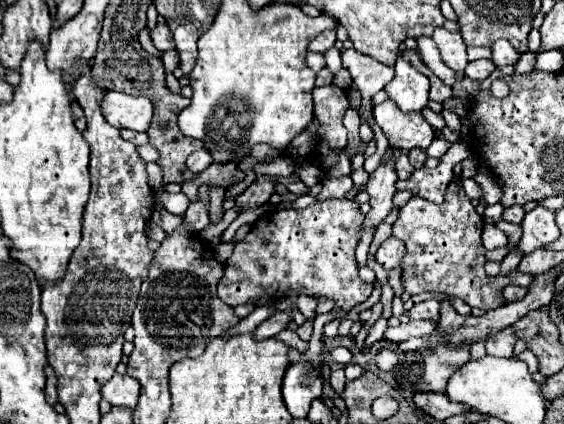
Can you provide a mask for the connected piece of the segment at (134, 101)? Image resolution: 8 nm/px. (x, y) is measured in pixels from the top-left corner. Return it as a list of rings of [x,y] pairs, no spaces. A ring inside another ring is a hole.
[[[105,92],[101,100],[101,112],[105,120],[119,130],[127,128],[135,132],[147,132],[153,116],[153,104],[145,96]]]

